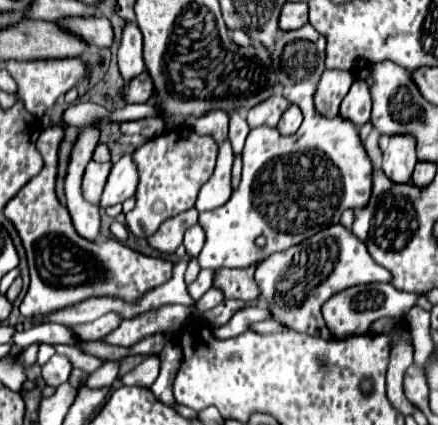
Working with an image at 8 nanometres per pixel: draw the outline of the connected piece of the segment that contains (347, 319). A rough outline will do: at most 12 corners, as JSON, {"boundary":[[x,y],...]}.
{"boundary":[[390,283],[344,289],[322,307],[334,339],[366,335],[416,301]]}

